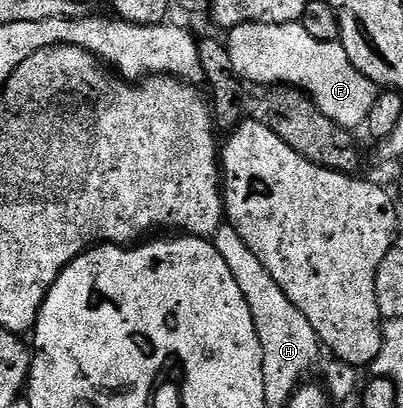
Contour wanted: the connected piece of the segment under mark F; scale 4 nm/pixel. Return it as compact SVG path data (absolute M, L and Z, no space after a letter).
M249 22L247 26L234 26L227 31L227 50L230 63L233 64L233 72L239 75L245 83L270 82L281 87L296 87L315 102L317 108L338 125L347 128L354 126L363 127L368 121L371 109L374 108L378 97L378 87L354 64L350 64L350 56L346 56L343 46L339 41L323 42L315 38L310 31L300 22L287 22L286 24L262 24L261 22Z

